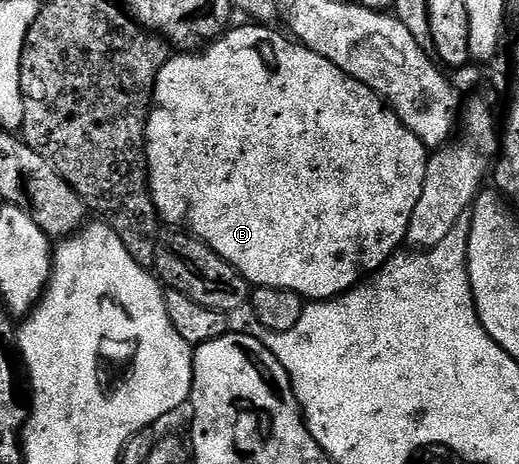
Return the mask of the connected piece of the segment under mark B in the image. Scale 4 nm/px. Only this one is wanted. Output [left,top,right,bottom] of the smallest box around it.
[146,22,430,302]

